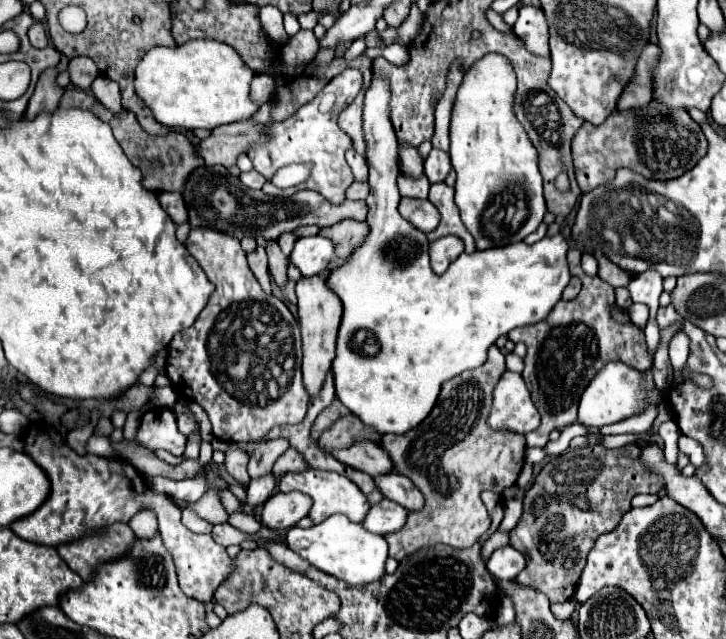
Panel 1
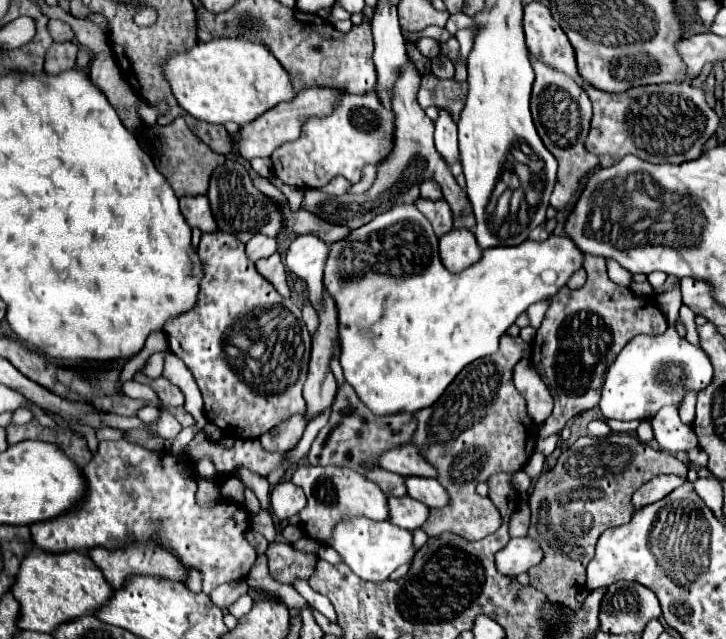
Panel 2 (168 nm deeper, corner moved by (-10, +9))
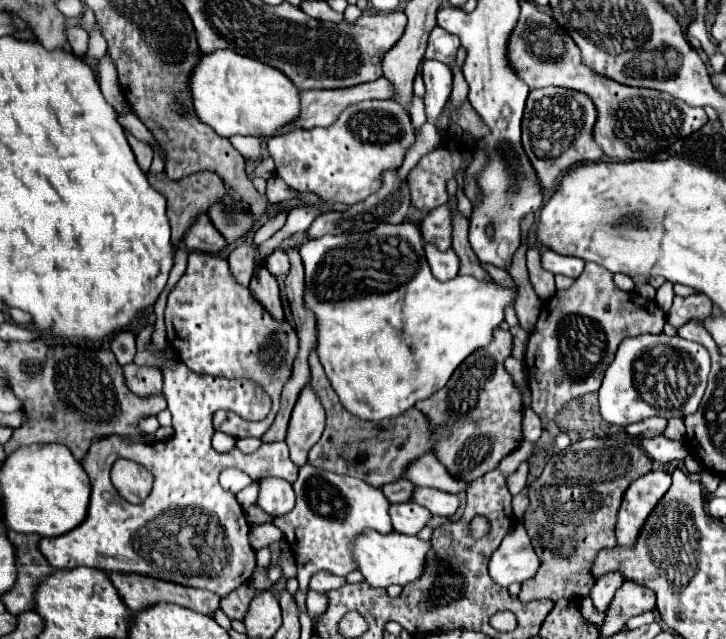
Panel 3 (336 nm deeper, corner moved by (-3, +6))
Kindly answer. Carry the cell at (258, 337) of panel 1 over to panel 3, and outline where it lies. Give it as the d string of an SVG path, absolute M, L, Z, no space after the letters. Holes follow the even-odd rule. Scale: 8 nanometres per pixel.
M193 251L187 269L175 289L169 293L165 309L167 339L177 359L199 375L219 375L227 379L247 377L257 381L273 399L273 409L261 423L241 419L234 412L218 410L213 415L215 431L223 431L235 439L261 437L273 423L279 411L279 395L291 377L293 359L299 349L299 339L289 323L277 323L251 297L247 287L241 287L229 273L229 263L221 255Z

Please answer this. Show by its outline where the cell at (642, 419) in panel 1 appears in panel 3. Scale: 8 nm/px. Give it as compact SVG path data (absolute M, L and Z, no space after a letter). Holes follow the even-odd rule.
M663 435L659 437L651 437L651 439L641 439L643 449L647 451L647 455L657 461L657 463L671 463L671 461L683 461L687 457L687 449L683 441L671 441Z

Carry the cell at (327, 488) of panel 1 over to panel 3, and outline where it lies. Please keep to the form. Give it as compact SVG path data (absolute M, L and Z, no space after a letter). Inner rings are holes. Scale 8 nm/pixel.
M303 465L293 489L297 495L295 509L275 517L273 523L283 531L285 541L295 555L299 589L303 591L307 589L311 575L317 571L329 571L341 577L355 571L357 563L351 557L351 545L365 529L375 529L379 533L393 531L389 519L391 503L385 499L381 489L371 487L361 479L315 469L313 465Z

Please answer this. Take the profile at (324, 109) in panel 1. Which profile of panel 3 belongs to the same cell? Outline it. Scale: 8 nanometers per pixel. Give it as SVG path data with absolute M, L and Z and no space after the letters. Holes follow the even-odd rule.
M361 101L347 107L341 117L331 127L315 127L315 129L291 129L283 135L271 137L267 141L267 151L277 165L277 175L283 181L297 189L299 193L315 193L323 201L343 201L357 203L365 201L371 193L381 189L381 173L389 169L399 169L403 165L405 153L415 143L415 129L411 125L409 113L405 107L397 105L397 101Z

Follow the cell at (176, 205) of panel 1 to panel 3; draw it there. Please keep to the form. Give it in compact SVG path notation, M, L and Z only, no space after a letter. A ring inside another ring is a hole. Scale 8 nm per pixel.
M201 215L197 223L185 233L185 243L191 251L203 251L211 255L219 255L229 243L213 229L213 223L209 221L207 215Z

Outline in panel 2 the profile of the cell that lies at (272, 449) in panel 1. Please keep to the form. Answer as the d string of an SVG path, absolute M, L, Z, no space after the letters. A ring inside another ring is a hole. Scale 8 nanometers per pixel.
M296 414L292 416L288 422L282 422L280 426L268 430L268 434L262 434L258 440L262 442L264 450L268 452L280 452L280 454L286 454L288 450L292 450L298 440L302 438L302 432L306 428L306 418Z

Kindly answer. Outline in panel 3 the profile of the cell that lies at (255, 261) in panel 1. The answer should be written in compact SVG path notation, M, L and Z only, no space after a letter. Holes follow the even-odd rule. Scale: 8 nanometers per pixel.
M263 267L257 275L257 279L251 281L249 291L253 293L255 301L267 309L267 313L275 319L275 321L283 321L283 307L281 307L281 299L279 299L279 285L277 279Z

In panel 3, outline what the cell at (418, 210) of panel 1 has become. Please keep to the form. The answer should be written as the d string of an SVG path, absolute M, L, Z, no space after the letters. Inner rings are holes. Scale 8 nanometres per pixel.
M441 205L433 209L431 213L425 215L421 223L421 235L425 243L437 245L437 249L441 251L447 251L451 247L451 237L453 237L451 231L453 231L453 223L451 223L449 205Z

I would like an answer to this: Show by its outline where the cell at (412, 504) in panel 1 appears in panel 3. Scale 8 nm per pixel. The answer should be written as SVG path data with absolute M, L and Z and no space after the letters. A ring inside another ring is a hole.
M417 487L413 493L413 501L427 507L433 515L441 517L451 517L461 505L459 495L451 495L439 489L429 489L429 487Z

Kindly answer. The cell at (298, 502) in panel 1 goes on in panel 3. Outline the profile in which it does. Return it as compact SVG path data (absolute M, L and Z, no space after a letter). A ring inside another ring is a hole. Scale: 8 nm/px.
M265 477L259 481L259 499L257 505L277 517L283 513L289 513L295 507L295 493L291 483L281 481L277 477Z

